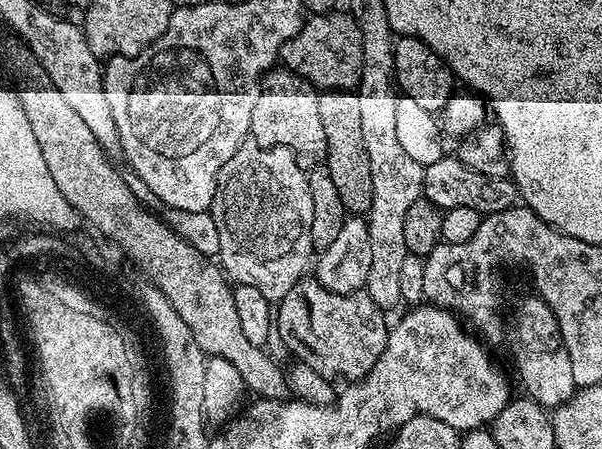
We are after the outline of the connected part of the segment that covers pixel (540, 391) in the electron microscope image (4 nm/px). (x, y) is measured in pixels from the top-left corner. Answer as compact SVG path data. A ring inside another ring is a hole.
M531 294L528 300L523 300L519 304L519 309L515 312L515 341L511 348L515 351L515 356L519 361L515 366L519 370L519 380L523 383L523 388L530 399L536 400L542 408L554 410L564 404L570 396L575 395L577 389L575 379L571 373L571 363L567 361L567 347L561 338L561 330L553 310L537 294Z

